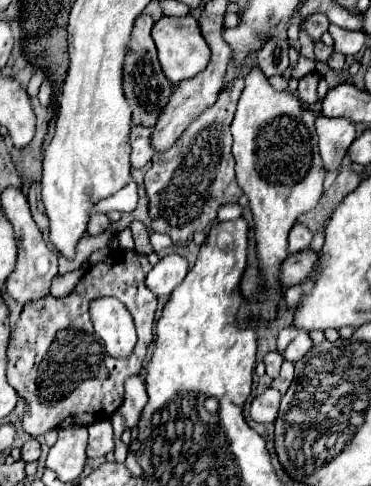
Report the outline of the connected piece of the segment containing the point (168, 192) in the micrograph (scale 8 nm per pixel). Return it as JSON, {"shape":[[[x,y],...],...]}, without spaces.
{"shape":[[[237,77],[221,89],[217,103],[195,119],[169,151],[153,155],[153,165],[145,173],[151,229],[169,235],[173,245],[189,243],[197,231],[203,231],[215,221],[219,205],[237,203],[241,195],[241,187],[235,179],[235,159],[231,155],[229,133],[241,91],[243,79]]]}

